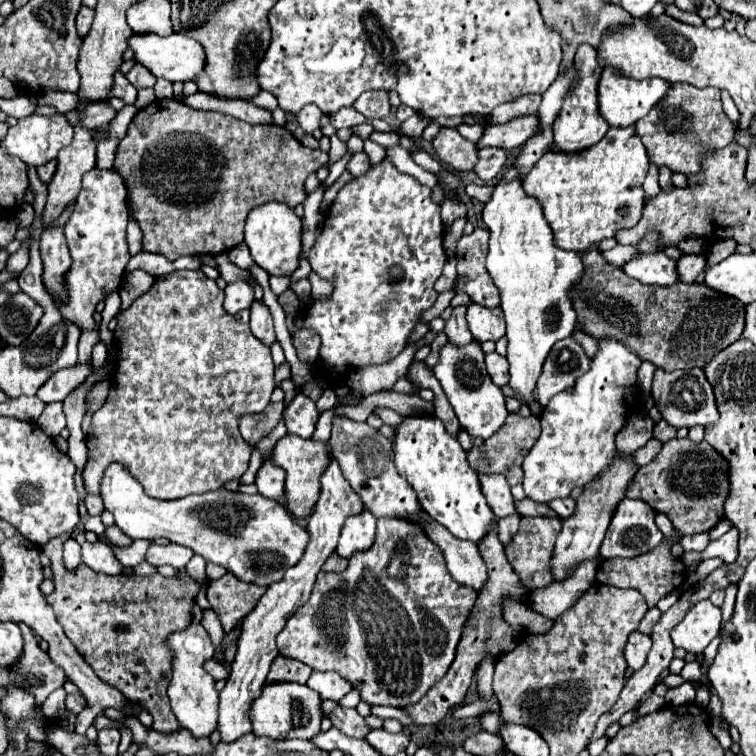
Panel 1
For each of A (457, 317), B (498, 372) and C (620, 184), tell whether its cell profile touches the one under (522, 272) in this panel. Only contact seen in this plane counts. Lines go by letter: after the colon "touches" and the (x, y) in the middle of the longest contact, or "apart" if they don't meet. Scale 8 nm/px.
A: apart
B: touches (508, 370)
C: touches (547, 221)

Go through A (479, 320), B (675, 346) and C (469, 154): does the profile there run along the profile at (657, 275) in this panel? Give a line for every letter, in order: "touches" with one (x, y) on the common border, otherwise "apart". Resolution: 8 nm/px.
A: apart
B: touches (647, 283)
C: apart

